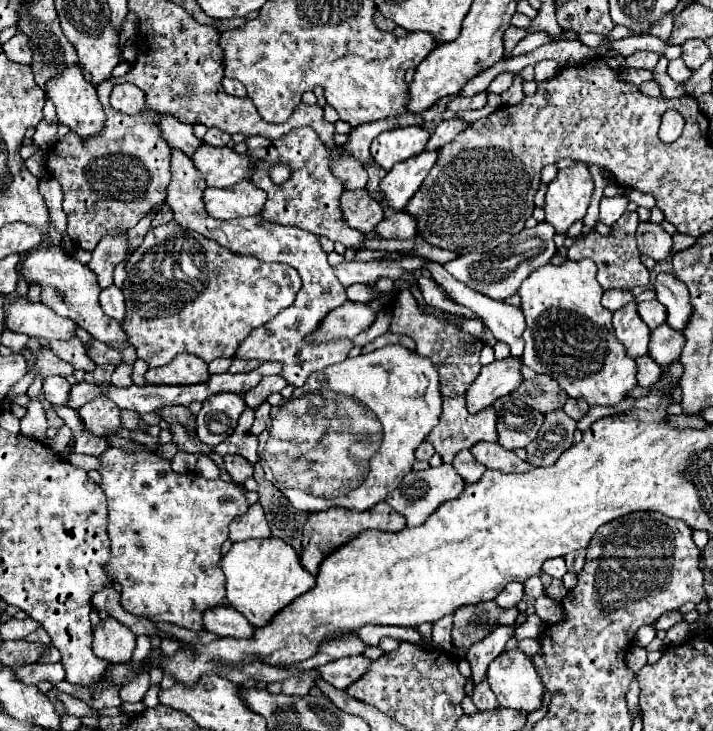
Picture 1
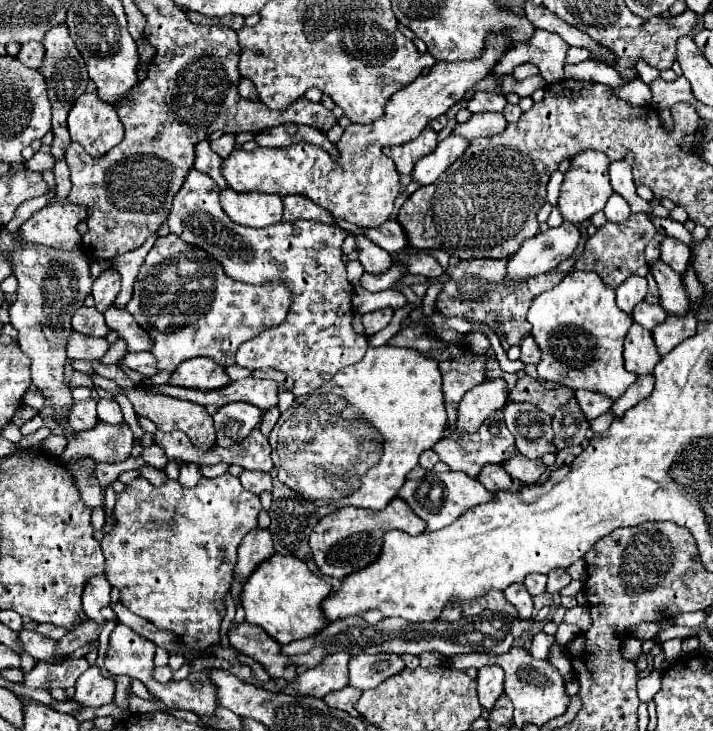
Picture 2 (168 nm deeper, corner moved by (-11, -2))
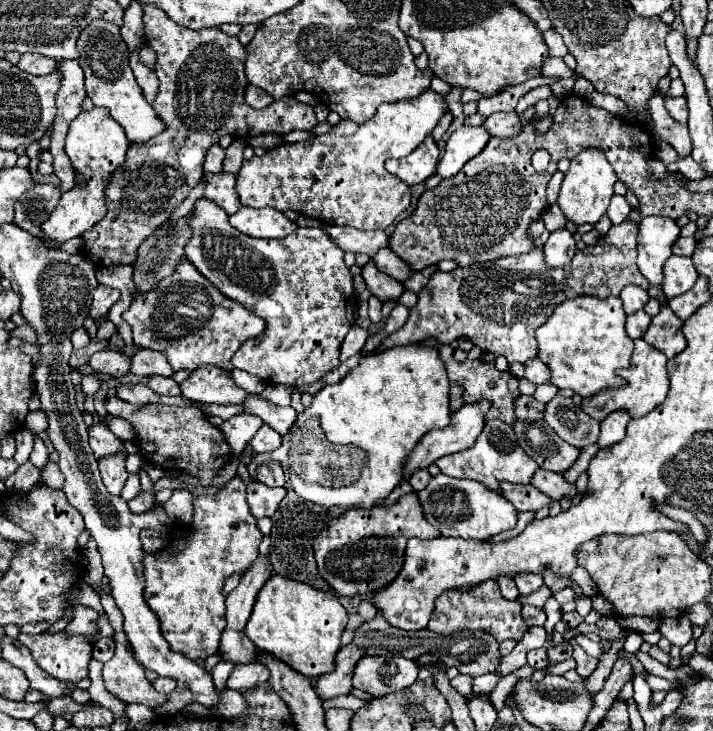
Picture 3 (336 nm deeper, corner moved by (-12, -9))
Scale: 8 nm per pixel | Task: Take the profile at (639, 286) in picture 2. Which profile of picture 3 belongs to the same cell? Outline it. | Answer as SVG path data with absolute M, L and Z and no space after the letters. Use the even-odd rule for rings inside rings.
M626 285L622 289L622 293L620 293L620 299L624 301L624 311L630 315L630 313L640 311L648 303L650 295L648 295L648 291L644 291L644 289L636 287L636 285Z

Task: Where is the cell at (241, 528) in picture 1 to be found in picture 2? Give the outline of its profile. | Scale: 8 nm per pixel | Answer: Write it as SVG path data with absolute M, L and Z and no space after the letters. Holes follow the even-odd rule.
M251 530L241 546L239 546L239 560L235 564L235 580L243 586L249 578L249 574L267 558L271 558L275 554L273 550L273 540L269 530Z

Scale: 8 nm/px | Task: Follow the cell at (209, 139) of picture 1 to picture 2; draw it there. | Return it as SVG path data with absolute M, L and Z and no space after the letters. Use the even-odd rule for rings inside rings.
M223 134L217 140L211 140L211 150L221 158L227 158L235 148L235 134Z

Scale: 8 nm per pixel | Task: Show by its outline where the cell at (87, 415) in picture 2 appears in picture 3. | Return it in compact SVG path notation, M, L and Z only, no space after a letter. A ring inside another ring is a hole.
M102 421L100 423L94 423L88 429L88 435L90 435L90 447L92 447L96 459L106 457L108 453L124 451L124 447L120 445L120 439Z

